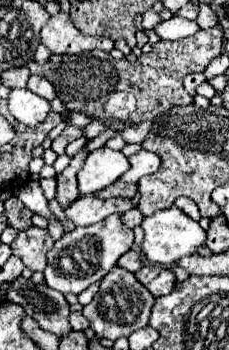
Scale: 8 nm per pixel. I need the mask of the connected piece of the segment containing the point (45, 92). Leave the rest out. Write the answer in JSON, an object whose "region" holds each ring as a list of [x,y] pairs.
{"region":[[[31,76],[27,88],[29,88],[31,92],[43,96],[43,98],[49,100],[49,102],[51,102],[53,98],[57,98],[57,90],[55,90],[55,86],[53,86],[47,78],[43,78],[43,76]]]}

